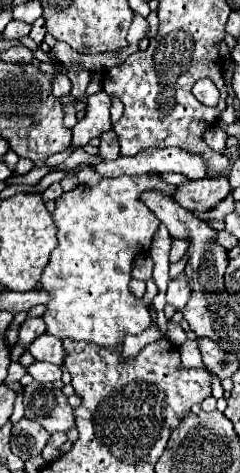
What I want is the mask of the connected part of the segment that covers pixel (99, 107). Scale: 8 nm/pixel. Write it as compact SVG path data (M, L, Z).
M97 92L87 96L85 118L79 120L73 128L73 140L71 140L73 148L83 148L91 138L97 138L113 128L109 120L109 106L111 106L111 96L107 92Z

